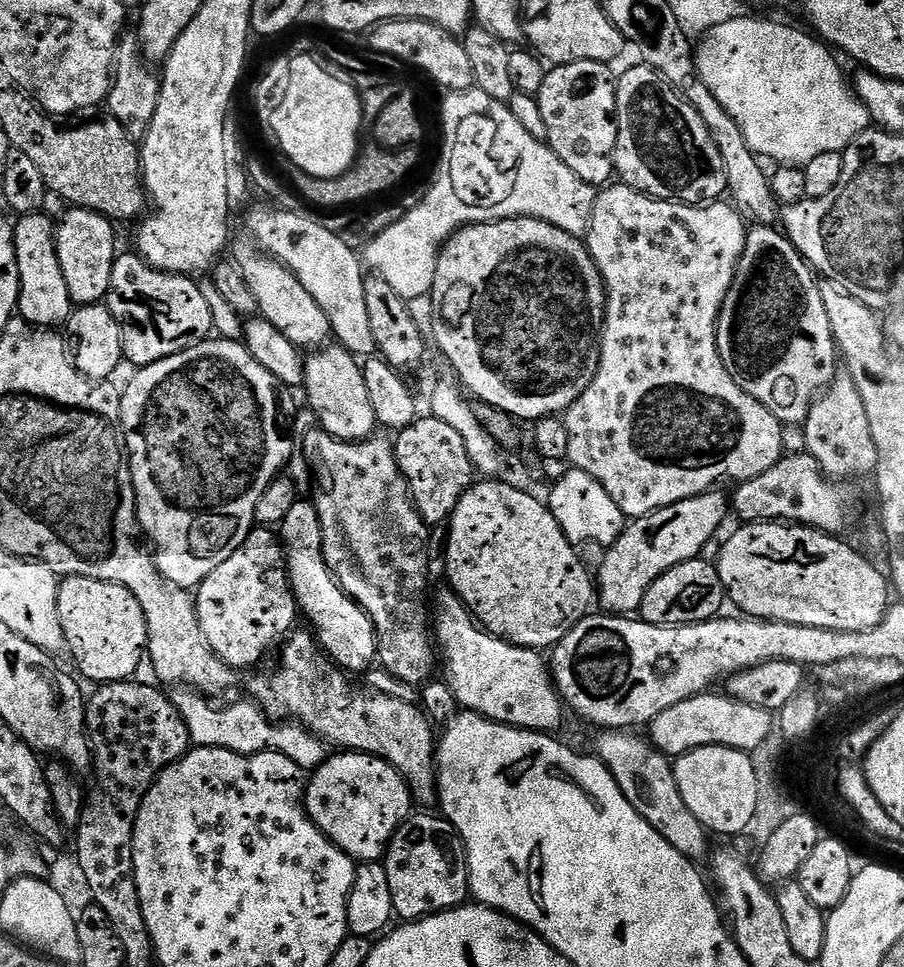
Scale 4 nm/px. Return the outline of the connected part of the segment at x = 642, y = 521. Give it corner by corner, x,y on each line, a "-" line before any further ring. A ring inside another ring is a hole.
709,490
700,496
686,498
682,502
674,502
665,508
654,510
645,516
637,516
625,527
622,535
612,544
607,545
604,557
600,560
600,573
595,573
594,584
598,589
598,604
608,614
639,613
640,603
646,598
646,590
666,570
678,566
684,560
695,560
701,555
704,546
712,535
724,524
724,519
730,516
730,500
723,496
720,490

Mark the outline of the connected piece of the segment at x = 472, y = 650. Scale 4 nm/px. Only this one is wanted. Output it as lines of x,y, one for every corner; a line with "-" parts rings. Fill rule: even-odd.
443,587
437,590
436,596
434,592
431,597
430,624
434,629
434,644
438,649
442,668
444,664
442,680
453,692
457,705
469,712
477,712
488,720
508,724
511,728
529,728
532,732
545,734
555,733
557,731
555,728
563,722
564,716
566,717
566,708
556,690
556,685
552,683
549,661
545,657
543,660
540,657
543,655
537,649
523,648
485,632
451,587

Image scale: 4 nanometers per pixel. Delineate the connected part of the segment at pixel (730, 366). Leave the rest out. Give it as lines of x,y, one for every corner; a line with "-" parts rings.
752,226
748,228
748,237
740,255
740,261
736,266
732,285
724,295
723,302
720,303
720,316
716,320
716,341
718,342
718,354
730,374
730,378
734,378
734,382
738,382
738,386
746,394
750,394
750,398
754,398
759,404
766,406
766,410
770,410
770,414
774,414
774,418
778,418
781,424
800,426
803,425
805,418
808,417
808,410
811,408
813,400
828,387
830,381
836,376
838,371
838,349
834,334
830,330
830,318
826,318
826,306
822,306
820,284
814,275
813,269
808,261
801,256
800,251
792,245
787,235
780,230
775,232
776,230
772,226

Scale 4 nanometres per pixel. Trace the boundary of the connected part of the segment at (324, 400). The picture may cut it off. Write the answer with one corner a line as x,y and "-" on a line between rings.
324,346
309,356
312,357
303,361
302,392
308,395
309,406
320,419
317,420
319,427
339,440
367,440
377,431
378,425
374,409
370,407
370,394
366,394
361,361
339,346

